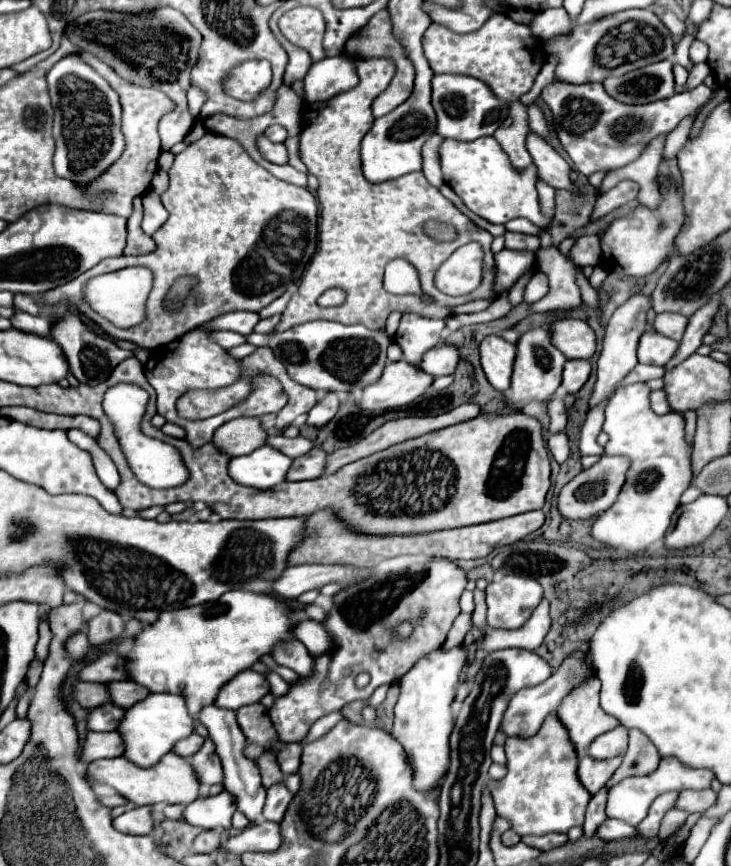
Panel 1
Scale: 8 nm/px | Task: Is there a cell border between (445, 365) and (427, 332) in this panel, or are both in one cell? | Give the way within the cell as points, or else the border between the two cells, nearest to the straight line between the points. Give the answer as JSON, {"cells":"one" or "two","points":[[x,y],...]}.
{"cells":"two","points":[[418,365],[423,360],[425,353],[428,353],[433,347],[436,347],[437,345],[439,345],[439,343],[442,343],[444,340]]}

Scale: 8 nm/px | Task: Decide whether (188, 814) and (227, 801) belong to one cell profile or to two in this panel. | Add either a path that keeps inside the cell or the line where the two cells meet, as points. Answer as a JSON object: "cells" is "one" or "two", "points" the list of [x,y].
{"cells":"one","points":[[208,816]]}

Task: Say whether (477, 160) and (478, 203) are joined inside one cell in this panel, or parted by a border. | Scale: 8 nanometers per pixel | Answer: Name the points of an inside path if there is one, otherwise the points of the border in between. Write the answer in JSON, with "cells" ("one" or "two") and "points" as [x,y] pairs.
{"cells":"one","points":[[479,180]]}

